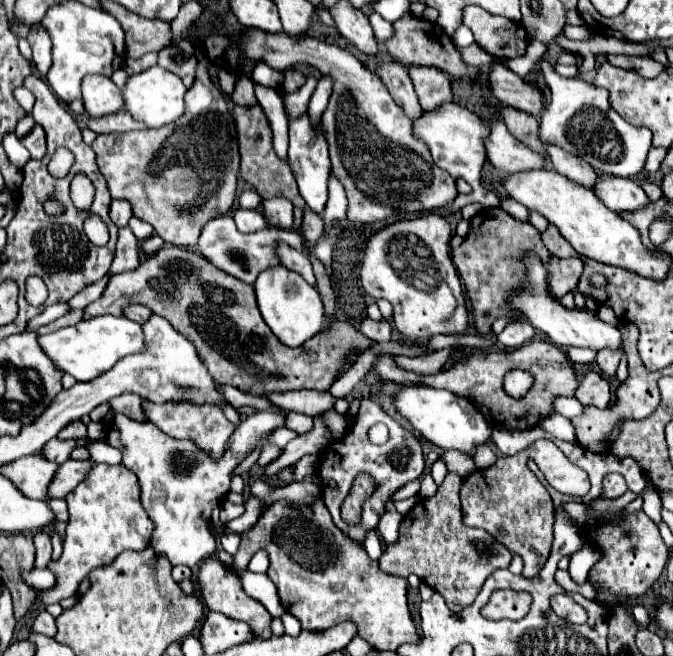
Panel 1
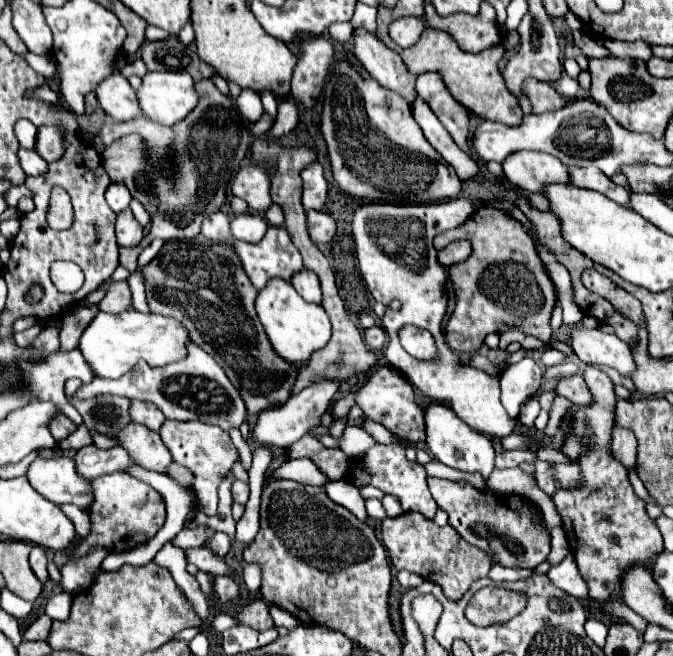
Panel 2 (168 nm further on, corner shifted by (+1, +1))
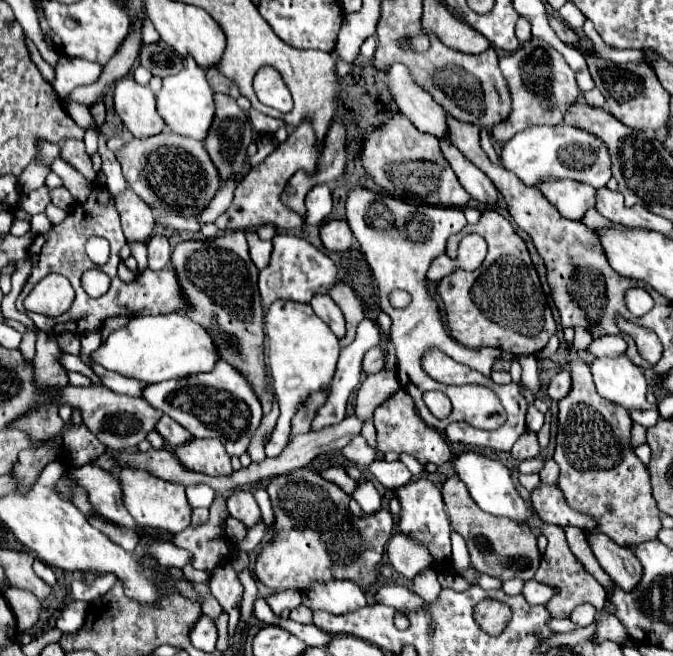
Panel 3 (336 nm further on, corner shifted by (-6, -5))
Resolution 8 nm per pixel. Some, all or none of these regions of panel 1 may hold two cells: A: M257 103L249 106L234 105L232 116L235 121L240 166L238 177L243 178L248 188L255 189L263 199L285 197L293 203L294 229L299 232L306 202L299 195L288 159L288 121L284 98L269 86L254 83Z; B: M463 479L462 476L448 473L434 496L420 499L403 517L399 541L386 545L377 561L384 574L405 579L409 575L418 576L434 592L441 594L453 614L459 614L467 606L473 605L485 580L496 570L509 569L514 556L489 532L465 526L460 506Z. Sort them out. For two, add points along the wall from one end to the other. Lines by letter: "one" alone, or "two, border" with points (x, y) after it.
A: two, border (257, 102), (270, 125), (273, 150), (278, 157), (286, 160)
B: one

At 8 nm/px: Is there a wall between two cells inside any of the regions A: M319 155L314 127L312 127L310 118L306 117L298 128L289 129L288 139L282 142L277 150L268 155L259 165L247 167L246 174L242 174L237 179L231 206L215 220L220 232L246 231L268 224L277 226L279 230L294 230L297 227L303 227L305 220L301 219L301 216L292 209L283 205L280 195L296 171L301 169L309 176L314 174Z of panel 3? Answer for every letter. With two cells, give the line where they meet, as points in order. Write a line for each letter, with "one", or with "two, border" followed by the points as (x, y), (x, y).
A: one

